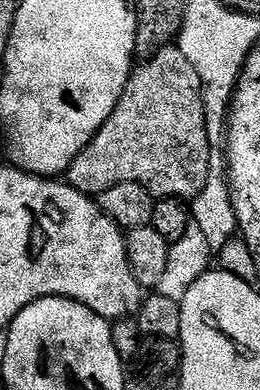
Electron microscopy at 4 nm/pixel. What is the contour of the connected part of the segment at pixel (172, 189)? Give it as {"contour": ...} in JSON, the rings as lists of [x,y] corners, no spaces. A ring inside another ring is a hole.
{"contour":[[[178,46],[152,52],[127,79],[125,90],[105,126],[77,154],[65,173],[66,183],[86,196],[97,198],[109,186],[137,182],[149,194],[164,200],[194,200],[211,173],[211,143],[205,126],[203,87],[193,62]]]}

